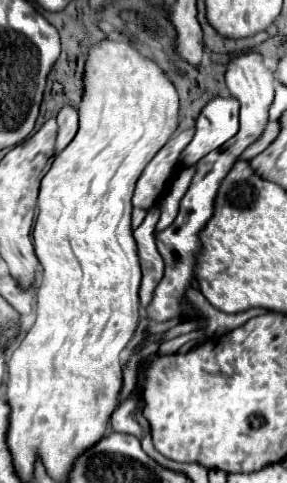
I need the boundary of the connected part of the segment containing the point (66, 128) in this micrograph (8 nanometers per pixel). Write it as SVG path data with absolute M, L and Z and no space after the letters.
M65 105L57 115L57 123L59 123L59 135L55 149L59 153L77 133L77 109L73 105Z

